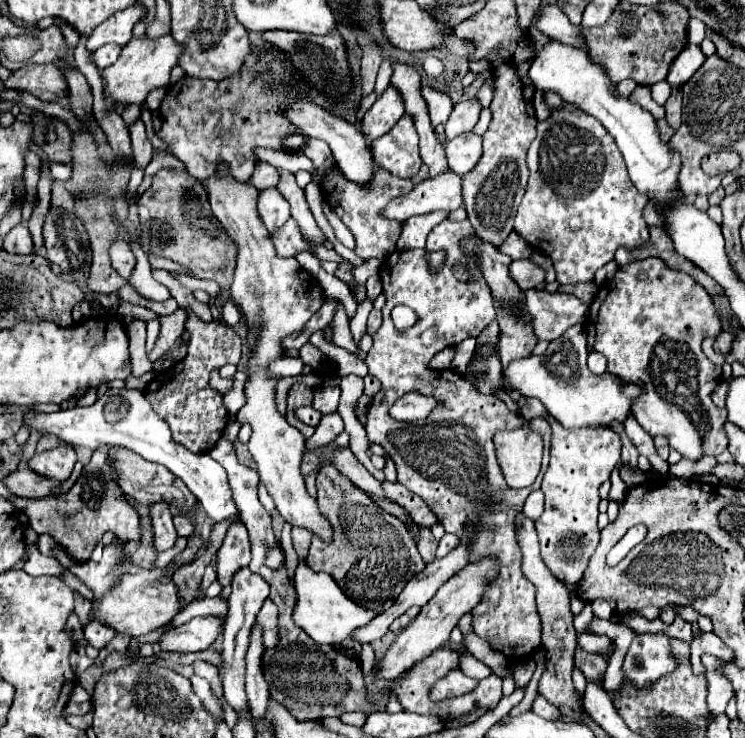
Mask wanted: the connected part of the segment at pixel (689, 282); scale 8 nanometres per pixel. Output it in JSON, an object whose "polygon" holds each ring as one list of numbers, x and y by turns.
{"polygon":[[661,258,633,260,621,266,613,280,599,288,585,322,587,348,607,358,607,372,623,378,623,382,643,386,643,394,639,394,639,398,635,398,635,406,631,406,641,428,653,438,665,436,673,450,691,460,703,454,717,456,727,448,727,436,721,434,721,416,727,416,727,410,717,408,711,402,711,392,719,384,721,368,715,366,701,350,703,338,715,336,719,330,719,316,715,314,707,290,689,274,669,268]]}

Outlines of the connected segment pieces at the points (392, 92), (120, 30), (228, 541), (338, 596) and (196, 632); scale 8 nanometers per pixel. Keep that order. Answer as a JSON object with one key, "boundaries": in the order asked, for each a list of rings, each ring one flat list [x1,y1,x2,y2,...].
{"boundaries":[[[389,86,383,92,383,96,375,100,371,110,367,110,367,114,361,120,361,132,365,140,373,142,375,138,387,134,387,130,395,126,395,122,403,116,403,112,405,112,405,106,403,106,401,94,393,86]],[[137,4,127,10,115,12,111,18,107,18,103,24,99,24,93,34,87,38,85,46,87,50,97,50,99,46,107,42,115,42,119,46,125,46,131,40,131,28,137,24,137,20,145,14,145,6]],[[237,522,229,526,221,548,217,550,217,580,221,586,229,586,235,570,249,566,251,560,251,542,247,528]],[[299,564,299,568,297,568,295,590,297,590,297,604,293,610,293,622,299,628,303,628,317,644,331,644,331,642,347,640,355,628,365,626,377,614,390,608,395,601,394,599,388,600,385,604,381,604,379,610,377,608,375,610,361,608,343,594,343,590,337,586,337,582,331,578,331,574,313,572,307,564]],[[193,618,187,624,167,630,167,634,159,640,161,652,199,652,211,648,223,632,223,620,209,618]]]}

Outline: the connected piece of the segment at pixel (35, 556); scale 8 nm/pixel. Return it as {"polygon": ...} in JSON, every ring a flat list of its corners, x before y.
{"polygon":[[36,544,27,548,29,552,28,561,24,564,23,570,32,576,49,575,58,578,67,570,54,558,43,556,37,549]]}

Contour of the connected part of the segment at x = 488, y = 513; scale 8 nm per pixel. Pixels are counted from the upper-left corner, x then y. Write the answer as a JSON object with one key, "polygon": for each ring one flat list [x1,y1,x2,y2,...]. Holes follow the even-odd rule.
{"polygon":[[443,220,441,224,437,224,429,236,427,236,427,244,423,250,395,250,395,254,391,254,383,266,381,266,381,280,383,280,383,294,387,296,387,304,383,308,383,324,381,328,373,334,373,346,365,358,369,372,373,376,377,376,381,380,381,390,373,396,371,404,369,404,369,412,367,412,367,440,373,444,381,444,389,458,395,462,397,466,397,478,399,484,403,484,407,490,411,490,413,494,421,496,427,506,435,512,437,520,445,526,447,532,455,534,461,538,465,524,473,524,477,528,477,536,471,540,469,546,469,564,475,564,477,560,483,558,493,558,499,564,499,572,497,578,491,580,487,584,487,590,483,592,483,598,479,600,479,604,471,610,473,614,473,622,471,622,471,630,483,638,485,642,491,644,491,648,495,652,505,654,509,660,513,660,513,664,519,664,523,660,527,660,525,656,531,656,535,650,541,648,541,622,539,622,539,612,535,606,535,586,533,582,527,582,527,578,523,578,521,572,521,550,517,544,517,524,515,524,515,514,519,514,523,510,525,498,537,490,541,486,541,478,547,470,549,464,549,442,551,442,551,426,544,418,538,417,531,420,531,428,535,432,539,432,543,436,545,448,543,448,543,464,541,464,541,472,535,480,535,484,531,484,529,488,521,488,521,490,513,490,505,484,505,478,501,474,501,468,497,464,495,458,495,446,493,446,493,434,499,430,513,430,519,428,523,424,521,414,511,412,501,400,497,400,495,396,489,394,481,394,471,382,467,382,461,374,453,372,453,370,429,370,427,362,441,352,443,348,455,346,459,342,463,342,469,336,479,336,481,330,493,322,493,318,497,316,493,312,493,298,491,298,491,290,487,286,487,282,483,280,481,270,477,268,473,258,467,258,461,250,459,250,459,240,465,236,471,236,473,228,469,224,469,220,463,222,451,222,451,220],[443,250,445,252,445,262,443,266,433,274,431,266,427,262,427,252,437,252],[455,262,465,262,469,272,473,274,471,282,461,284,457,282,457,278,453,276,453,264],[395,306,409,306,413,308,421,320,409,328,409,330,397,330,393,320,391,320,391,310],[401,392,419,392,423,396,433,396,437,400,437,406,433,408,431,416,423,420,423,428,407,428,409,422,397,422,389,416,389,408,401,398],[429,422,445,422,447,428,429,428]]}

